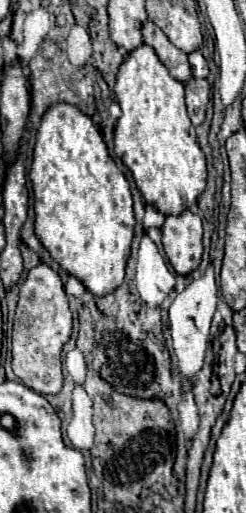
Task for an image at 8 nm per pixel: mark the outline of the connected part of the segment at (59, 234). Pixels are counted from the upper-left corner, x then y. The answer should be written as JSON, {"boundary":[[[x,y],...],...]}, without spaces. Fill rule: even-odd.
{"boundary":[[[54,103],[46,109],[36,133],[34,161],[30,179],[34,185],[34,209],[36,209],[36,237],[50,251],[70,275],[78,277],[88,291],[96,297],[114,291],[124,279],[124,267],[134,237],[134,211],[132,193],[126,175],[114,163],[108,147],[96,129],[94,121],[82,113],[76,105]]]}

